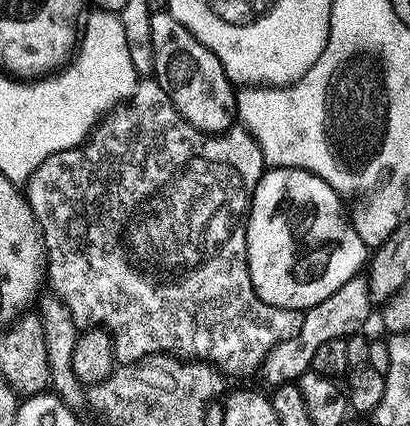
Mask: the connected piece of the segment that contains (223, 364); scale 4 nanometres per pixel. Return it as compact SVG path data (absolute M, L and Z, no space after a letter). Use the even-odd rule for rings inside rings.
M154 77L139 81L134 92L99 122L85 143L47 157L26 180L24 194L42 232L48 287L59 295L57 298L70 314L75 327L101 327L109 331L114 339L114 357L119 364L135 363L146 355L171 355L185 361L213 363L227 376L250 375L253 371L255 374L272 349L276 349L276 345L298 334L303 317L301 311L265 303L252 285L250 267L246 263L246 222L250 220L250 203L254 199L256 185L262 179L263 170L260 145L245 127L234 125L219 135L199 131L175 109L168 93L164 93Z

